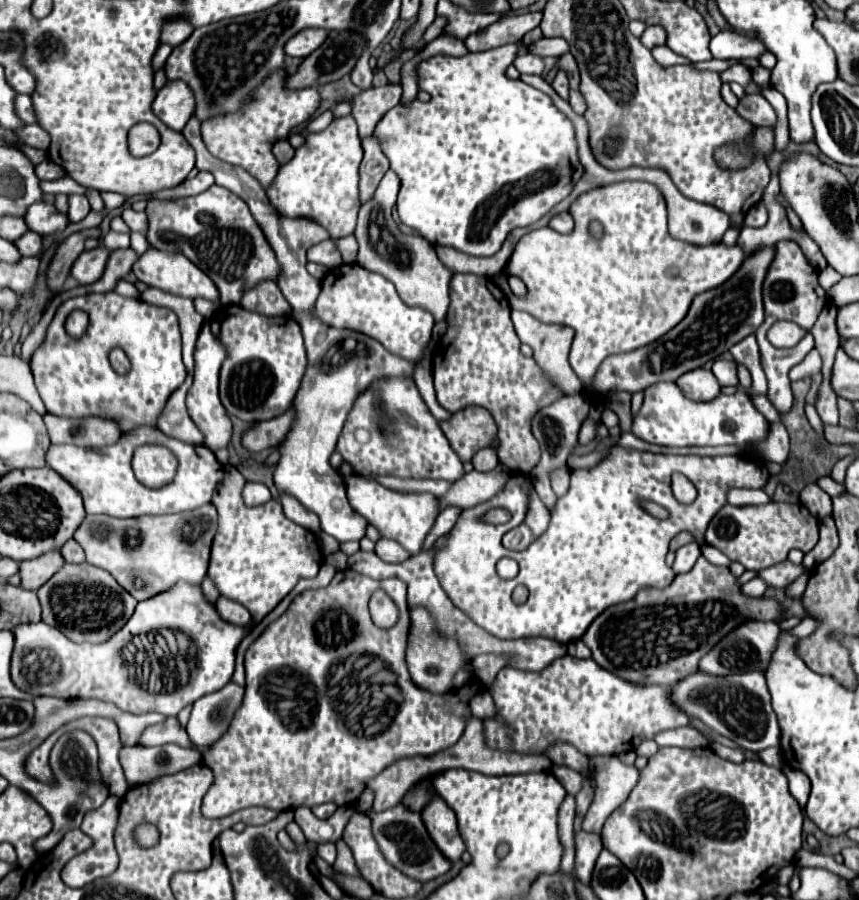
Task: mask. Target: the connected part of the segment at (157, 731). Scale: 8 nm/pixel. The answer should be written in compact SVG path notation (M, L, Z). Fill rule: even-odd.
M168 717L165 724L149 726L139 740L139 744L143 744L143 746L161 746L161 744L167 743L176 743L182 747L197 750L201 754L204 754L209 748L208 746L194 746L188 738L186 730L181 728L177 717Z

